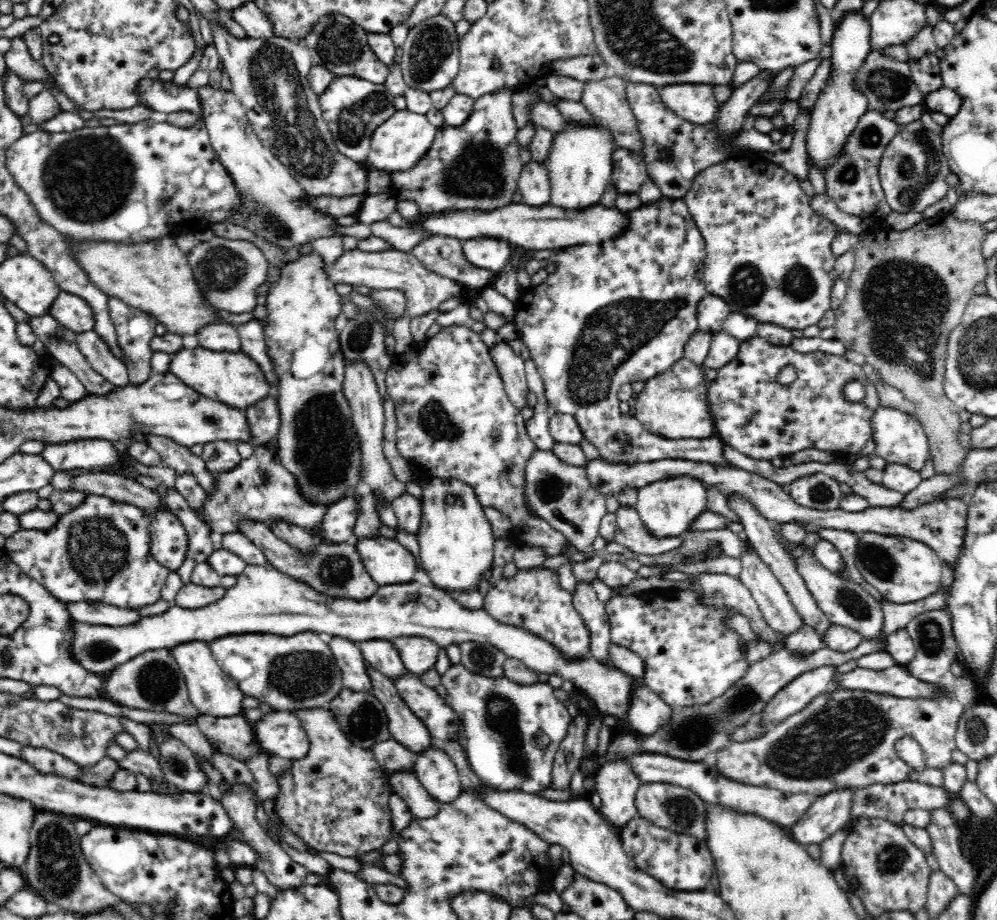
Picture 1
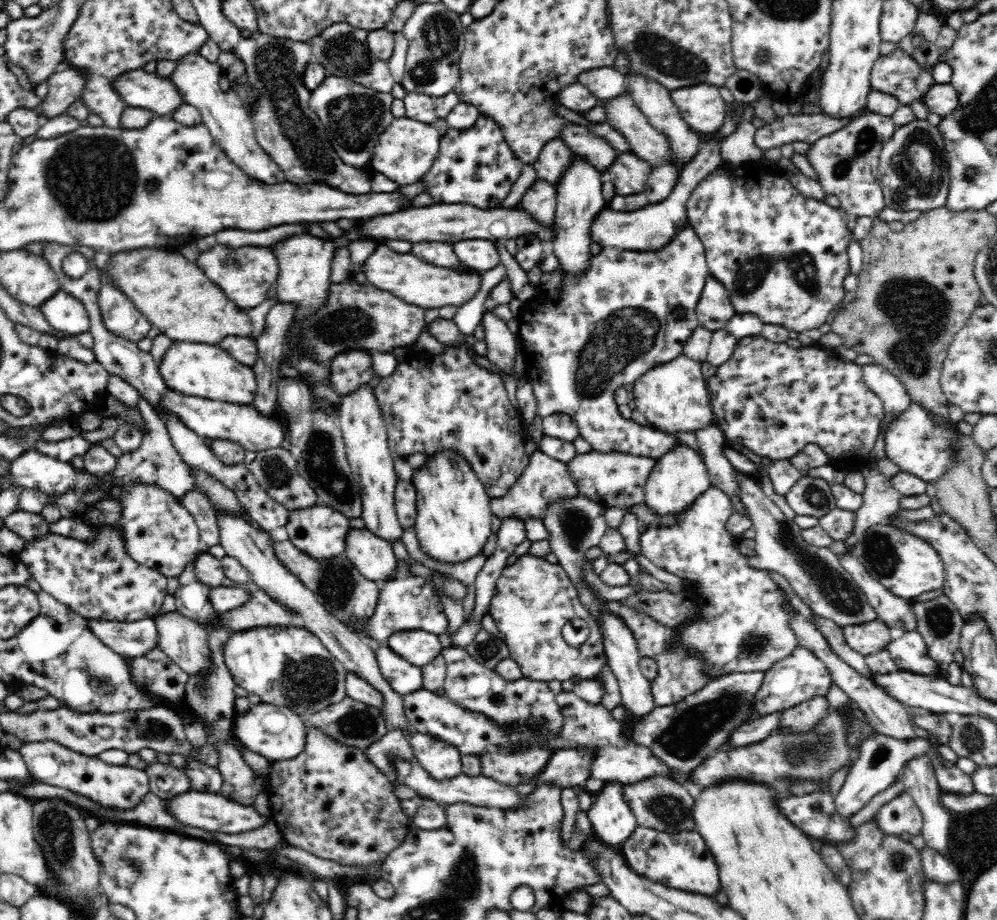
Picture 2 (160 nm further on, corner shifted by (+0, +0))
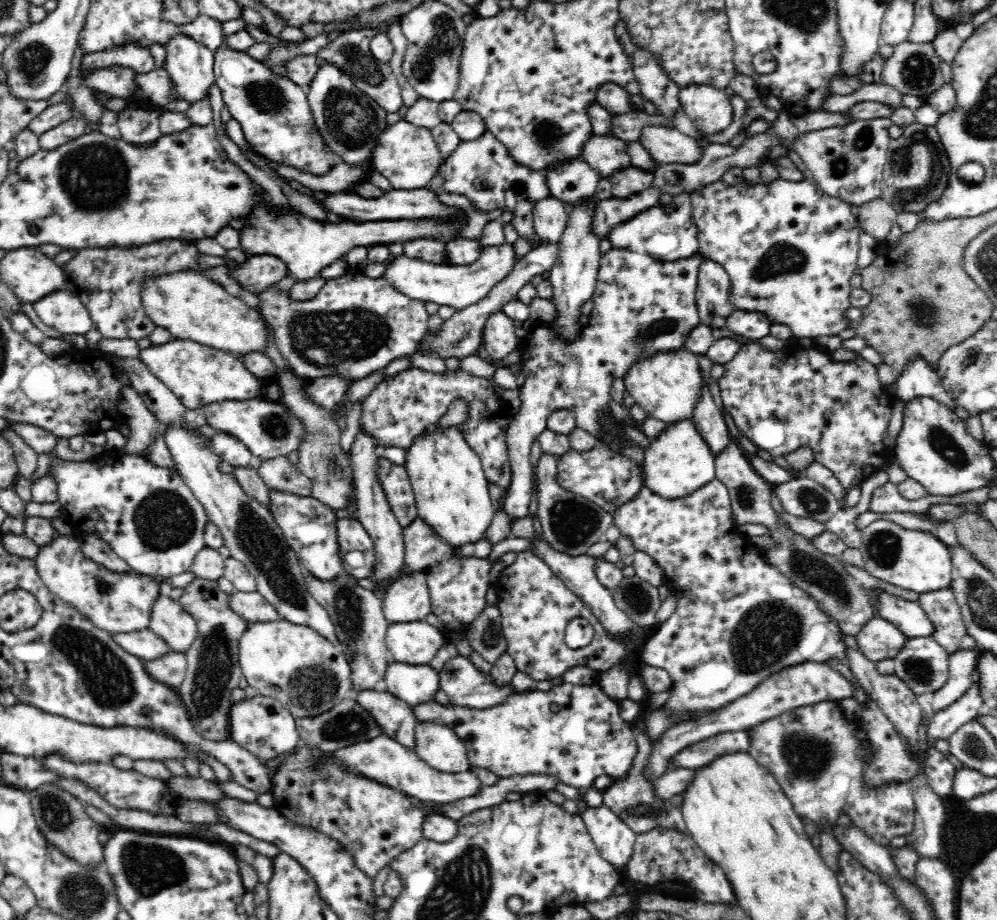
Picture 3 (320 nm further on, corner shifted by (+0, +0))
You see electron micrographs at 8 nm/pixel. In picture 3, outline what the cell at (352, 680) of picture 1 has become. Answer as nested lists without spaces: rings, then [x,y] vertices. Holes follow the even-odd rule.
[[[372,689],[360,691],[354,697],[372,715],[382,734],[415,751],[417,720],[413,707],[390,691]]]

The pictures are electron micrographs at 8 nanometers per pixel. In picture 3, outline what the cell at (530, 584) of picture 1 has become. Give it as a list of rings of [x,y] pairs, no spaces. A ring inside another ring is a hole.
[[[530,551],[518,553],[516,561],[505,567],[493,584],[497,591],[496,603],[502,615],[507,651],[514,657],[519,670],[537,681],[561,676],[570,666],[584,666],[595,673],[608,670],[620,658],[625,658],[628,652],[641,650],[654,631],[650,627],[637,626],[624,637],[608,633],[582,599]],[[575,618],[588,620],[594,630],[591,643],[578,649],[566,644],[566,628]]]

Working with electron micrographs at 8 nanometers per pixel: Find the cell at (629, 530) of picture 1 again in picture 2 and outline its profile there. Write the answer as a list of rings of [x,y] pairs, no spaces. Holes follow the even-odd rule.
[[[712,485],[711,488],[708,488],[707,492],[702,493],[699,498],[696,498],[696,501],[689,508],[686,508],[682,512],[658,515],[658,512],[652,511],[652,509],[646,505],[646,502],[633,505],[628,508],[628,510],[631,511],[631,514],[636,516],[638,523],[642,527],[642,532],[640,534],[642,555],[652,561],[652,563],[654,563],[658,568],[686,580],[686,589],[684,589],[684,592],[691,599],[692,608],[695,608],[694,613],[696,613],[696,618],[692,618],[691,622],[688,622],[686,625],[681,625],[678,629],[674,629],[675,636],[673,637],[673,642],[668,644],[668,649],[680,647],[680,649],[684,649],[690,657],[700,659],[700,661],[704,663],[704,670],[702,671],[704,671],[704,675],[706,675],[706,679],[708,679],[708,681],[719,679],[720,677],[730,675],[733,672],[766,672],[772,668],[773,664],[776,664],[779,660],[790,656],[795,648],[800,647],[800,640],[798,640],[796,633],[794,633],[794,629],[792,629],[793,616],[797,615],[798,612],[791,605],[790,598],[786,592],[772,580],[768,571],[760,571],[749,566],[747,557],[742,555],[742,553],[740,553],[740,548],[738,548],[741,540],[730,535],[727,530],[727,523],[731,516],[736,512],[736,510],[734,510],[734,505],[732,505],[730,494],[726,493],[719,487]]]

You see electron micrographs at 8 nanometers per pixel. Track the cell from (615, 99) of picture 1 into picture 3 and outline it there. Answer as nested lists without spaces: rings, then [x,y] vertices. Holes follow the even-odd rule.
[[[645,126],[638,142],[658,164],[694,164],[700,162],[704,156],[704,148],[699,145],[699,140],[681,133],[676,128]]]

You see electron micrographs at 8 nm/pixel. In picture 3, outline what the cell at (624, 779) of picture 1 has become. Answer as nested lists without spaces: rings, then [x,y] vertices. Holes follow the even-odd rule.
[[[604,804],[597,808],[588,806],[581,817],[600,856],[623,874],[634,852],[637,834]]]

